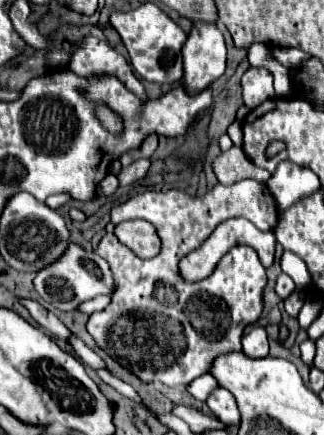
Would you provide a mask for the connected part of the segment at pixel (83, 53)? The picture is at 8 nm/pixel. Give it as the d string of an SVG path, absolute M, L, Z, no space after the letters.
M85 38L79 44L81 48L75 52L71 60L71 70L75 74L119 74L119 80L129 88L135 90L135 94L143 94L145 88L141 80L135 78L131 64L115 52L107 42L101 42L97 38Z

